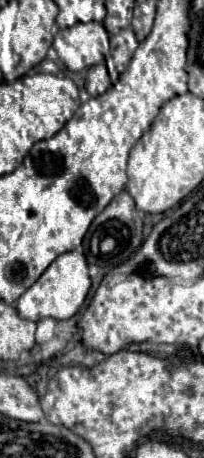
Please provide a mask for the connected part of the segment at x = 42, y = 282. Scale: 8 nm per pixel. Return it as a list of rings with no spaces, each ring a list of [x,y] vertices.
[[[76,251],[62,253],[52,261],[52,265],[42,273],[42,277],[18,299],[16,309],[18,309],[20,317],[30,319],[30,321],[38,321],[44,317],[70,319],[84,305],[90,285],[92,285],[92,281],[88,275],[86,257],[82,257],[82,253],[76,253]]]

